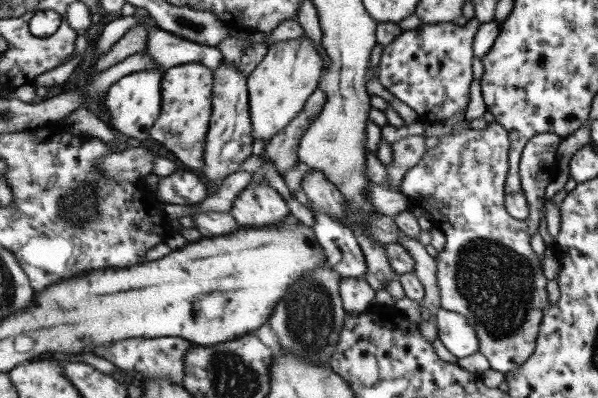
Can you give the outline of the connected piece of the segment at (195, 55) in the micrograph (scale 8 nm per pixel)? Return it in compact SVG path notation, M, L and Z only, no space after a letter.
M149 27L147 30L146 44L142 56L150 56L159 67L168 70L182 64L199 63L207 65L216 71L224 63L220 47L198 44L183 37L167 32L167 30Z

